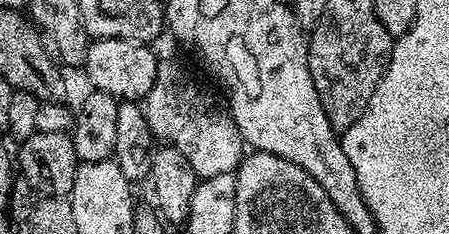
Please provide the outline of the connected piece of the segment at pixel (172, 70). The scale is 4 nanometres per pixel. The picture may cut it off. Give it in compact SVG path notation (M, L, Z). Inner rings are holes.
M159 62L156 79L144 100L146 120L155 140L171 143L173 150L194 170L199 180L216 177L216 173L234 171L244 158L242 135L236 129L229 110L217 107L202 92L202 87L182 71L178 63Z

